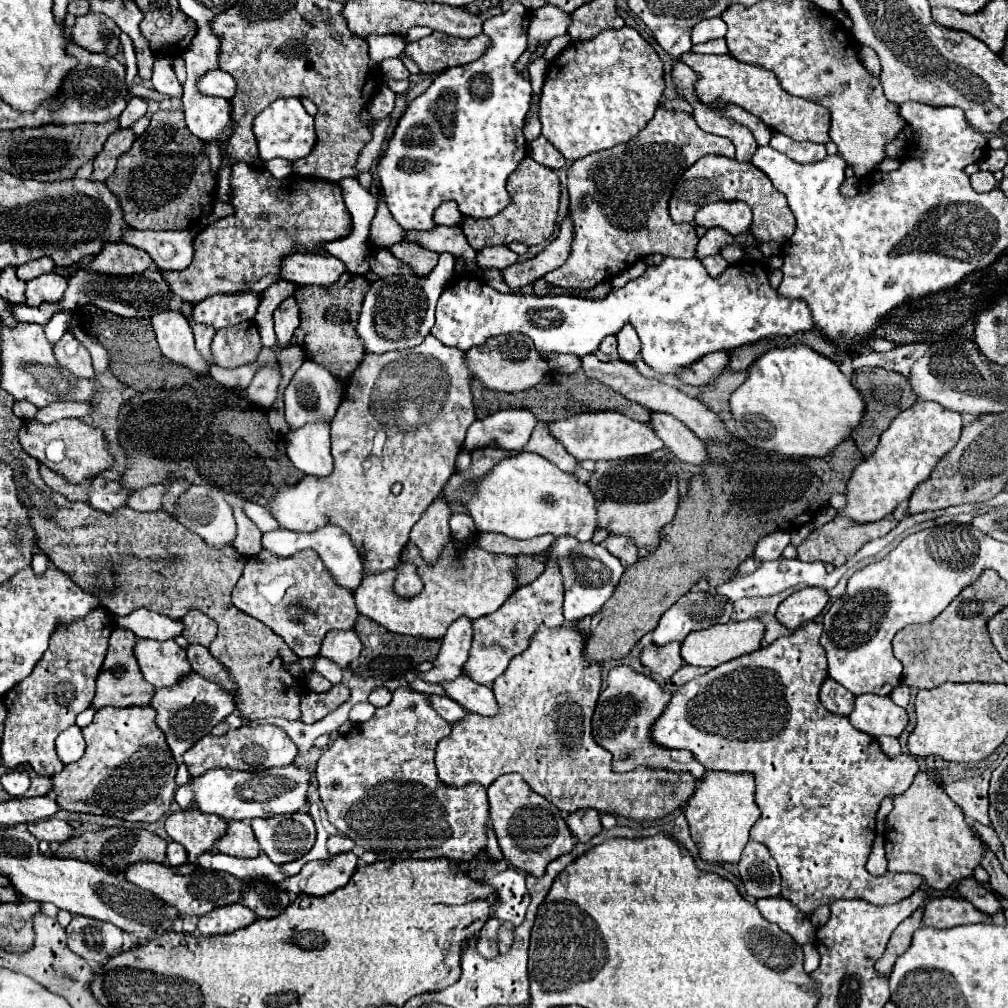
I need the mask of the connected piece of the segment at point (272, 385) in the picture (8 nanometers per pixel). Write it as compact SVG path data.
M260 368L254 376L254 380L250 382L250 386L246 388L246 394L250 398L250 402L254 406L258 406L262 412L266 412L274 398L276 398L276 390L278 390L278 384L280 384L280 370L276 368Z

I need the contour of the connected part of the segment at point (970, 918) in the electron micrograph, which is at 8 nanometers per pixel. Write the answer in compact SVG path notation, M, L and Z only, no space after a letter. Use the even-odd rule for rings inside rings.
M940 896L924 906L922 924L926 924L926 926L952 928L952 926L960 926L960 924L978 924L978 922L992 922L992 916L976 910L962 896L958 896L958 898Z

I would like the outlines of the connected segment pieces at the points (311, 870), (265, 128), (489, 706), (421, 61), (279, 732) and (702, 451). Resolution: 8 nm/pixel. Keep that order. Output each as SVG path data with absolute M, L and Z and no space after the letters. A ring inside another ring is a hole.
M354 852L336 854L328 860L308 862L296 876L282 880L280 888L292 894L306 892L312 896L324 896L328 892L346 886L356 870L356 864L358 864L358 856Z
M280 98L272 102L258 118L254 120L254 134L258 140L260 158L264 162L272 158L284 158L284 160L298 160L308 156L316 146L316 132L314 132L314 118L308 116L302 102L298 98Z
M460 674L450 682L440 682L440 686L446 690L448 698L456 700L466 710L472 710L484 716L496 714L496 700L494 700L492 688L476 684L470 676Z
M432 32L430 36L406 44L404 54L416 62L420 72L434 74L452 66L462 66L474 62L488 46L488 38L484 34L464 40L448 34Z
M258 724L254 726L242 726L238 730L228 730L224 736L204 736L200 738L186 754L184 764L188 766L190 776L204 774L204 770L210 768L234 768L234 770L266 770L272 766L288 766L296 758L298 750L296 744L286 736L286 732L278 726L270 724Z
M652 412L648 426L678 460L690 464L704 464L708 460L704 442L672 414Z

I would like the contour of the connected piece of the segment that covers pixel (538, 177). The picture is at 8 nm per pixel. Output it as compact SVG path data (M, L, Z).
M526 156L508 176L506 190L510 194L510 204L500 214L492 218L472 218L472 216L464 218L462 232L474 250L482 250L486 246L496 246L496 244L510 244L510 242L538 246L544 244L554 232L558 206L560 206L560 180L554 174L554 170Z

